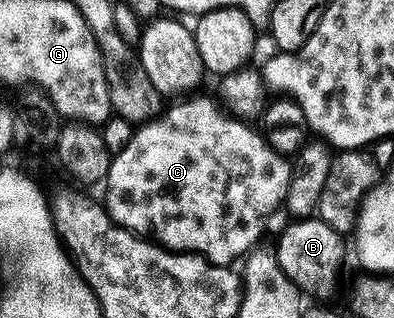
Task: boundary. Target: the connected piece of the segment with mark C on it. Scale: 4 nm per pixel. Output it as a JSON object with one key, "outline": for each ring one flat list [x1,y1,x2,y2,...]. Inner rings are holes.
{"outline":[[194,99,190,103,188,101,180,101,177,107,172,107,163,112,158,120,141,126,135,132,130,141,130,145,126,145,126,149,122,149,122,153,112,156,112,163,108,167,108,178,106,186,108,192,102,196,102,202,108,212,108,216,112,222,118,227,124,227,125,230,131,231,141,237,151,236,155,242,161,247,169,251,178,251,181,253,191,253,194,255,203,255,209,261,219,261,224,265,235,264,235,259,239,260,245,256,248,251,253,248,256,237,260,233,260,215,256,212,256,207,260,207,263,203,279,204,284,197,284,190,288,188,288,182,292,180,294,167,285,156,280,155,272,147,268,146,265,136,259,130,251,131,249,124,239,121,237,118,227,119,222,115,218,108,208,99]]}

